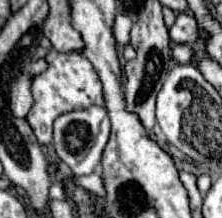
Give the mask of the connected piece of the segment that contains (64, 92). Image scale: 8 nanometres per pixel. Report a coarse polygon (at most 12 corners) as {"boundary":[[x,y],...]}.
{"boundary":[[80,53],[46,55],[26,115],[40,145],[58,115],[104,105],[102,83]]}

